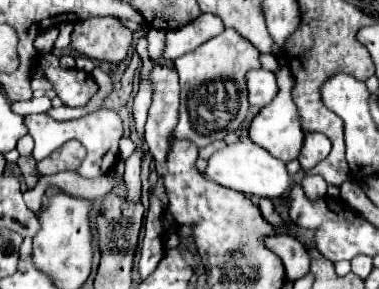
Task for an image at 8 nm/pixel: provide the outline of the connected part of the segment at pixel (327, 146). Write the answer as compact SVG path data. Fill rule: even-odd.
M305 133L305 143L299 155L299 163L303 169L315 167L321 159L325 159L331 151L331 141L321 133Z

